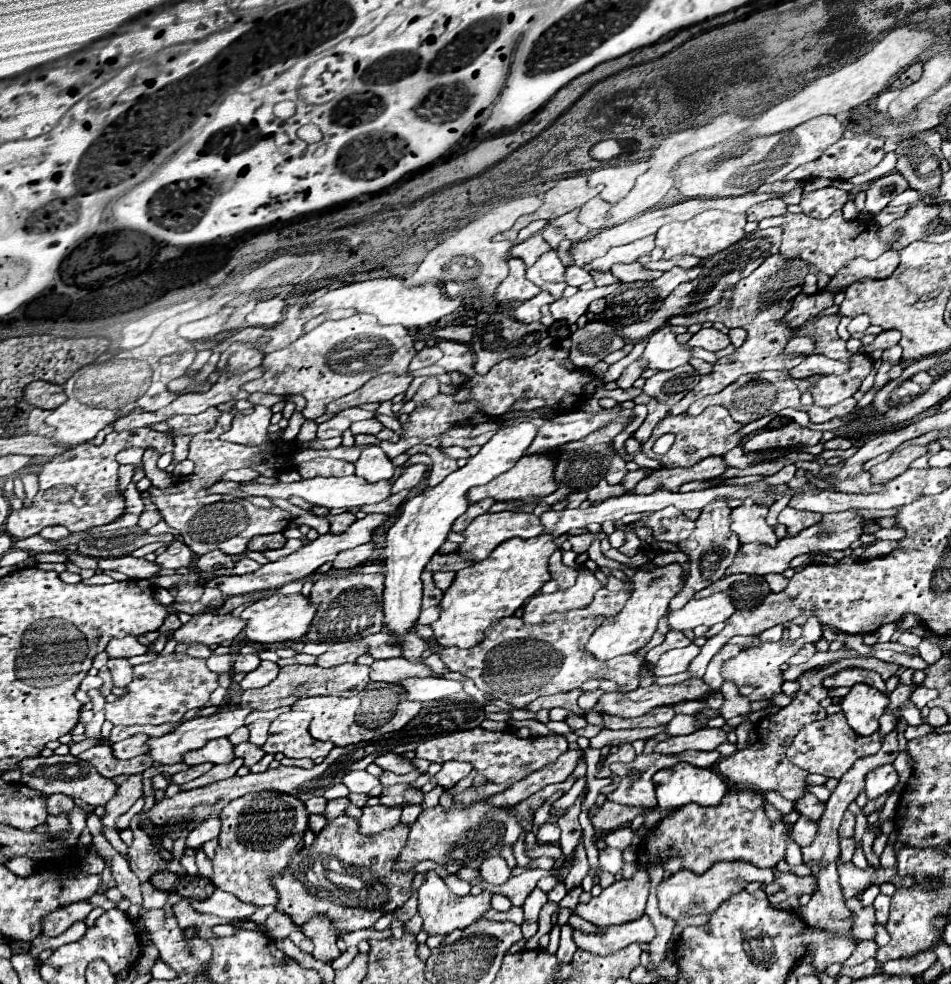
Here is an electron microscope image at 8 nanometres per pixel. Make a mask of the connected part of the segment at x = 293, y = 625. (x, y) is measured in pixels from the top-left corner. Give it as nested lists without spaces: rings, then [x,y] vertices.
[[[277,592],[247,607],[240,617],[246,620],[244,633],[250,643],[276,644],[276,642],[284,642],[290,638],[302,638],[308,630],[308,624],[314,618],[314,612],[316,612],[316,606],[312,606],[310,600],[304,598],[302,594],[286,596],[286,594]]]

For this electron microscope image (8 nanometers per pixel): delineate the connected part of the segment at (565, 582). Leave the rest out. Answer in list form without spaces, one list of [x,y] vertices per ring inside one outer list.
[[[554,554],[550,558],[550,572],[552,578],[542,586],[542,592],[556,592],[556,590],[566,590],[568,586],[572,586],[574,578],[576,578],[576,570],[564,566],[562,562],[562,554]]]

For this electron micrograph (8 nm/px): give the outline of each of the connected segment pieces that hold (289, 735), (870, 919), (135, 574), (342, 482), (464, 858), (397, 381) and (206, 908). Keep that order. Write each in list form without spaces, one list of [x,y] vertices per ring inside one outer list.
[[[282,712],[276,720],[272,720],[268,740],[262,748],[270,754],[282,752],[288,758],[324,758],[334,744],[314,740],[308,732],[310,720],[312,716],[308,712]]]
[[[850,898],[846,900],[848,902],[848,908],[852,910],[852,932],[854,936],[858,936],[858,940],[864,940],[864,938],[874,938],[874,908],[868,906],[864,908],[860,904],[858,898]]]
[[[122,556],[122,558],[104,558],[104,560],[98,560],[98,570],[102,570],[102,572],[116,570],[116,572],[126,574],[128,578],[150,578],[160,568],[154,562],[148,562],[144,558]]]
[[[342,476],[342,478],[310,478],[310,480],[298,480],[298,482],[292,482],[292,484],[284,484],[284,482],[276,482],[272,486],[266,486],[266,484],[244,484],[240,486],[240,492],[242,496],[266,496],[270,500],[276,500],[276,498],[302,498],[306,500],[308,504],[312,506],[322,506],[322,508],[344,508],[344,510],[354,510],[358,506],[364,506],[364,504],[374,504],[374,502],[382,502],[390,496],[390,488],[392,484],[382,480],[382,482],[376,482],[376,484],[370,484],[370,482],[364,482],[362,478],[358,476]]]
[[[488,798],[470,804],[452,802],[450,808],[438,804],[422,810],[418,820],[412,824],[408,844],[398,858],[396,870],[410,870],[420,860],[436,860],[452,874],[456,874],[462,866],[478,868],[486,858],[500,854],[504,846],[512,846],[520,834],[524,834],[524,826],[516,820],[512,810],[514,808],[510,806],[500,808],[492,804]]]
[[[382,374],[378,378],[370,378],[360,390],[338,398],[336,402],[330,402],[326,408],[326,414],[338,414],[346,408],[356,408],[368,402],[384,402],[384,400],[392,400],[396,394],[406,392],[408,384],[412,382],[412,378],[408,374],[396,376],[396,374]]]
[[[216,888],[212,892],[212,896],[208,896],[204,900],[192,900],[190,904],[200,914],[214,914],[214,916],[230,918],[230,920],[250,918],[254,914],[254,910],[256,910],[256,906],[244,904],[234,894],[228,894],[228,892],[220,890],[220,888]]]

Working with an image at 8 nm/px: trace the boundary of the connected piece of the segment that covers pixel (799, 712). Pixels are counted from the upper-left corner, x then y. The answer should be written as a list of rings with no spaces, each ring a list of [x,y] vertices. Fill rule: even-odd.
[[[856,656],[856,658],[846,658],[846,660],[840,660],[840,662],[834,662],[822,670],[808,670],[804,672],[800,678],[796,678],[796,682],[800,684],[798,692],[792,694],[792,702],[784,708],[780,708],[778,712],[762,718],[758,724],[756,724],[756,734],[760,736],[758,742],[762,742],[762,748],[760,750],[738,750],[734,752],[732,756],[728,758],[722,758],[718,762],[718,772],[728,778],[730,782],[734,782],[736,786],[750,786],[762,794],[774,790],[778,794],[782,794],[786,800],[798,800],[808,784],[806,784],[806,776],[808,772],[800,770],[798,766],[790,764],[786,760],[786,748],[792,744],[792,736],[798,732],[798,728],[802,724],[810,724],[810,722],[818,722],[818,720],[824,720],[826,718],[826,710],[820,706],[820,700],[824,700],[826,696],[830,696],[830,690],[832,688],[826,688],[822,682],[824,678],[840,672],[840,670],[846,670],[846,668],[864,668],[864,670],[874,670],[882,676],[882,680],[888,680],[890,676],[894,676],[898,672],[898,664],[888,664],[888,662],[882,662],[882,660],[876,660],[876,658],[862,658],[862,656]]]

